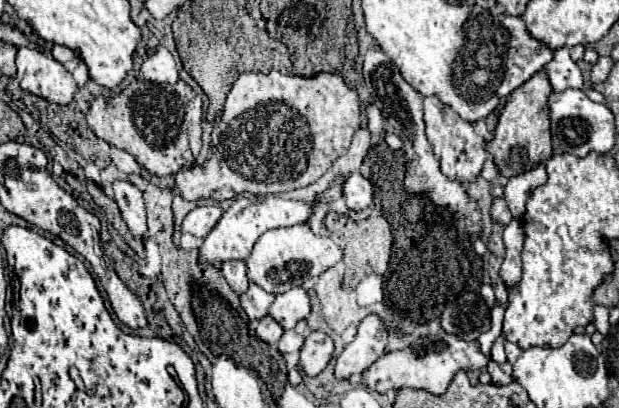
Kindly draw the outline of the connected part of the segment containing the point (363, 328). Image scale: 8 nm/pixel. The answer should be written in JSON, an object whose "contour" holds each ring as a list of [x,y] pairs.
{"contour":[[[375,314],[367,316],[359,324],[355,340],[347,344],[343,352],[337,356],[333,372],[335,378],[349,378],[353,374],[361,374],[365,368],[369,368],[377,358],[385,354],[385,346],[387,346],[385,322]]]}

